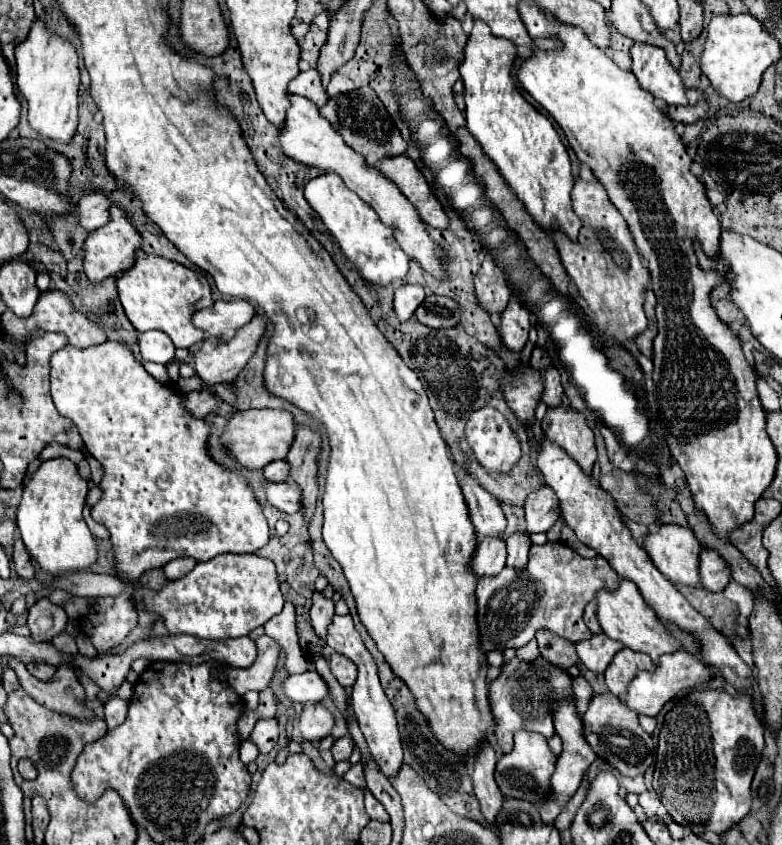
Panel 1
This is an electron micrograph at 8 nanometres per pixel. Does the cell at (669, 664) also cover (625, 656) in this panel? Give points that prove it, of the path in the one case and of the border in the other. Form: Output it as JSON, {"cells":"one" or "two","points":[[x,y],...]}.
{"cells":"two","points":[[621,698],[626,696],[629,684],[632,682],[632,679],[636,678],[636,675],[640,671],[654,672],[657,665]]}

